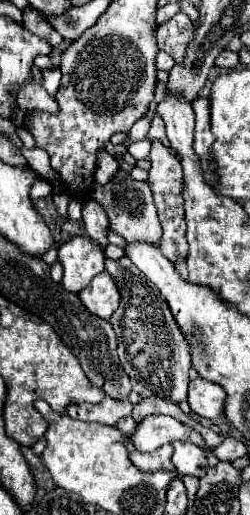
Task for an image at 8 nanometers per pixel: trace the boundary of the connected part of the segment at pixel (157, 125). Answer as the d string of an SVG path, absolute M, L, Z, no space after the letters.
M158 115L154 116L151 121L151 127L148 132L147 138L150 141L153 141L153 140L161 141L165 146L168 146L168 148L170 148L170 151L172 152L172 154L174 154L176 156L176 158L178 158L176 151L170 146L170 142L166 136L165 124Z

